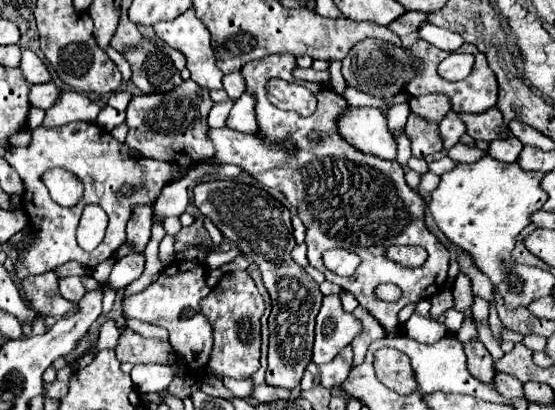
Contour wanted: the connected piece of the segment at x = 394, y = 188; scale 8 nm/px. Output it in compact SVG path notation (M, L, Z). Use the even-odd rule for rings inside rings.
M272 55L272 57L262 57L258 61L250 61L248 65L244 65L244 69L240 71L244 75L246 81L246 93L256 97L256 119L260 125L260 135L262 137L254 137L254 135L246 135L234 129L210 129L208 131L208 139L214 143L216 155L212 157L212 161L216 163L232 163L238 165L242 171L250 173L258 183L266 185L266 187L276 187L278 191L282 191L286 195L286 199L296 199L296 207L298 207L298 215L302 219L302 223L306 225L306 245L308 245L308 261L312 267L324 271L326 279L340 285L344 291L350 291L358 303L370 311L370 315L374 319L380 321L380 325L386 331L392 331L398 327L398 311L402 307L406 307L408 303L418 303L422 299L428 299L432 295L436 295L444 283L446 283L446 273L448 273L448 265L450 265L450 253L448 249L436 239L436 235L432 235L426 227L424 227L424 201L422 197L410 189L404 181L404 171L396 161L384 161L380 157L374 155L364 155L360 151L356 151L354 147L350 147L340 135L338 135L338 127L336 127L336 119L340 115L340 111L344 111L346 101L344 97L336 95L332 89L328 89L326 85L316 85L316 83L308 83L308 81L298 81L292 77L292 67L296 65L296 59L292 55ZM270 77L278 77L278 79L286 79L292 83L300 83L304 87L308 87L316 97L318 97L318 107L310 117L300 117L296 113L288 113L288 111L280 111L276 109L268 99L266 99L266 81ZM316 131L322 135L320 141L312 141L308 135ZM284 139L292 139L296 143L296 153L284 153L280 151L278 143ZM392 245L420 245L426 249L428 259L424 261L424 265L420 267L400 267L400 275L398 277L382 277L382 251L392 247ZM330 247L360 247L360 265L356 269L356 273L352 277L340 277L336 273L328 273L328 269L324 269L324 263L320 261L322 251L328 251ZM380 283L394 283L402 289L402 299L398 299L396 303L380 303L374 297L374 287Z

